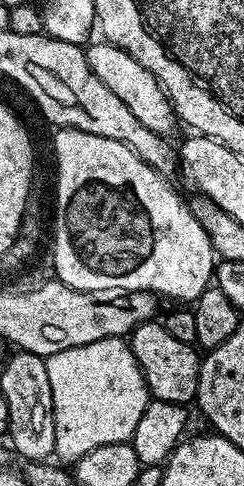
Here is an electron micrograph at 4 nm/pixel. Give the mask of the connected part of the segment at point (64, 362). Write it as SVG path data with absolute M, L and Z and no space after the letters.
M107 337L82 347L58 351L46 358L46 375L50 375L50 391L54 399L55 456L61 457L61 462L75 463L103 445L131 442L132 432L138 427L138 419L142 419L150 394L132 354L132 346L124 337Z

